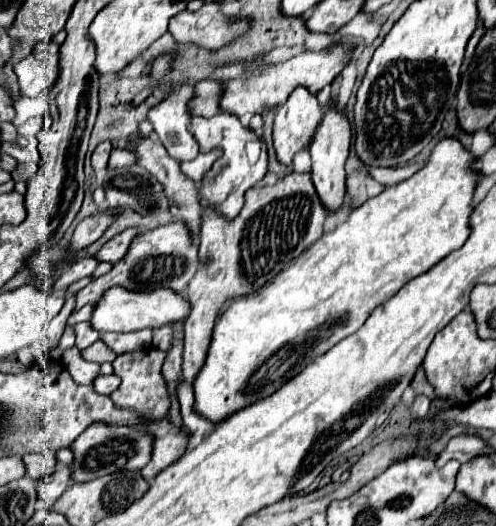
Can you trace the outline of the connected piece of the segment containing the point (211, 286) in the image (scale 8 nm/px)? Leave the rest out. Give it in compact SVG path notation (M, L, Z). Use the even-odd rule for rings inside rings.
M291 172L285 178L281 178L273 186L253 186L245 194L245 206L239 212L235 220L219 218L219 214L211 208L203 206L203 224L199 234L199 260L207 260L203 268L197 270L195 278L187 286L187 300L191 302L191 314L185 318L185 348L183 348L183 378L193 384L193 378L203 366L209 338L213 332L213 326L217 322L219 310L227 300L253 294L261 290L267 282L271 282L287 264L291 264L299 254L303 254L321 234L323 234L323 222L327 214L323 212L323 206L315 194L313 182L309 174L297 174Z

